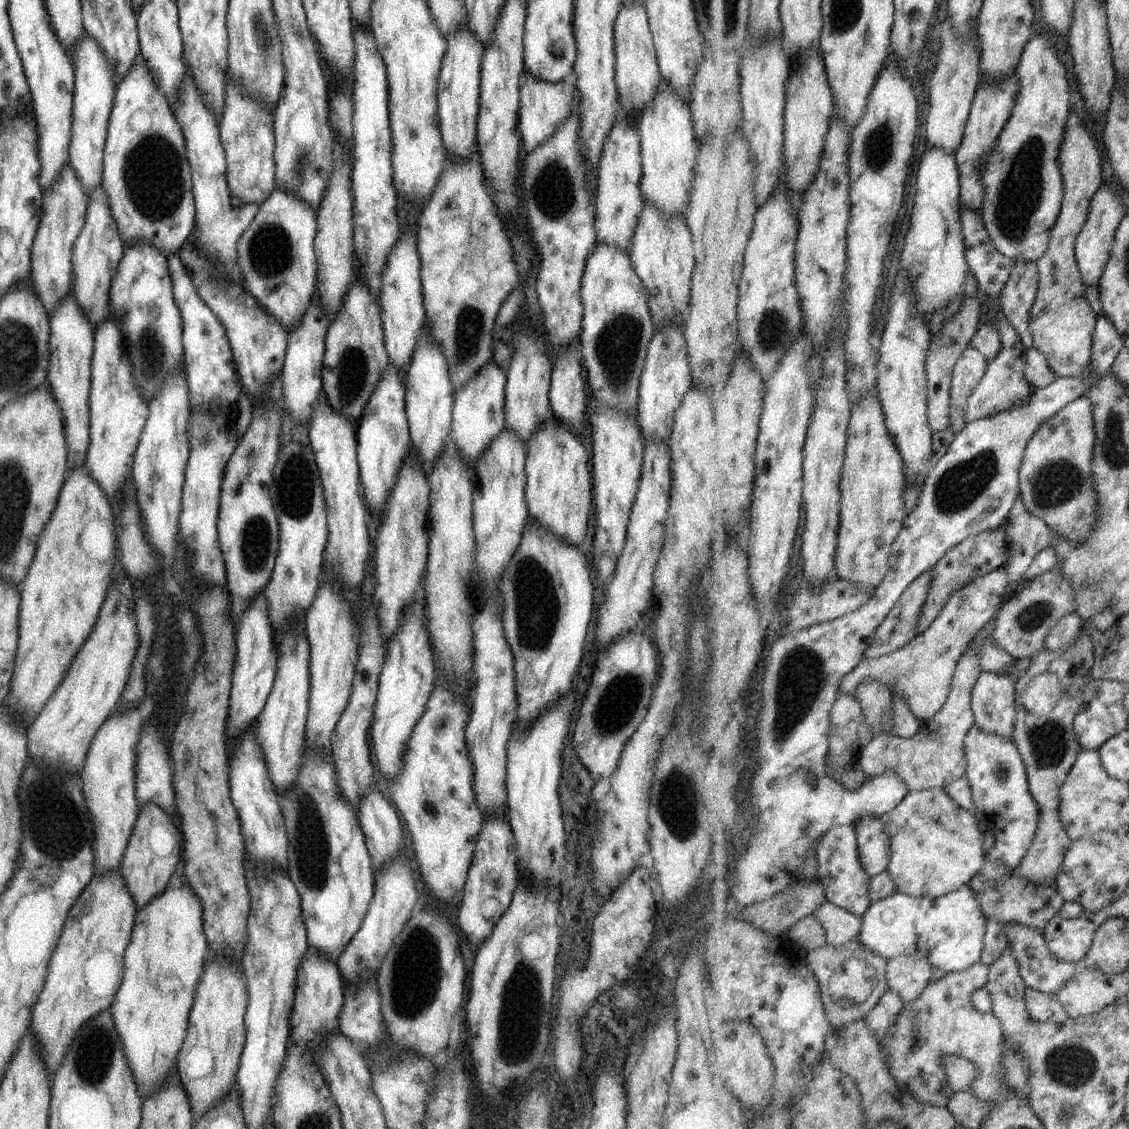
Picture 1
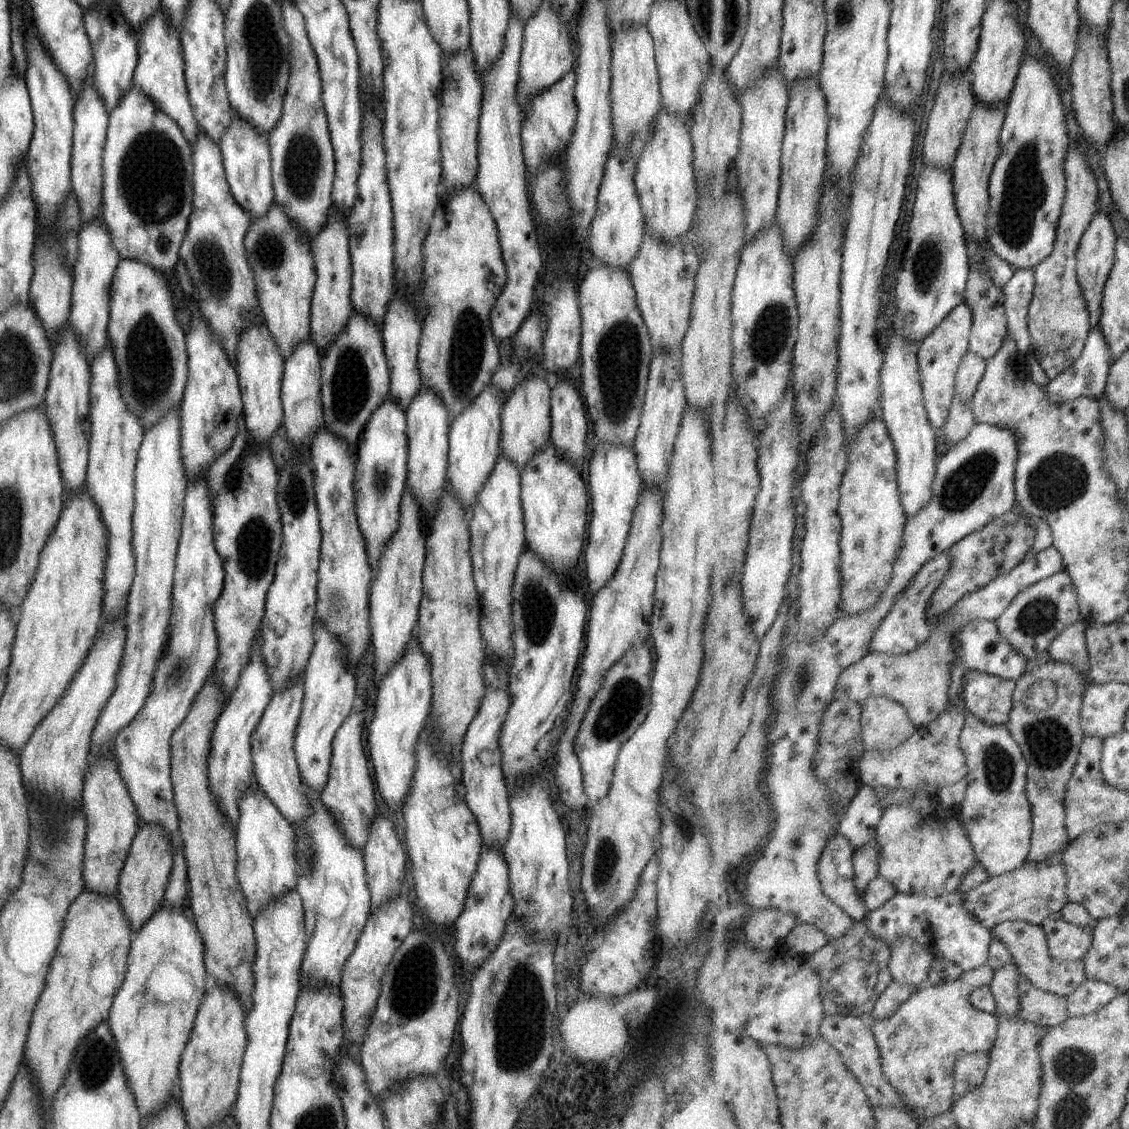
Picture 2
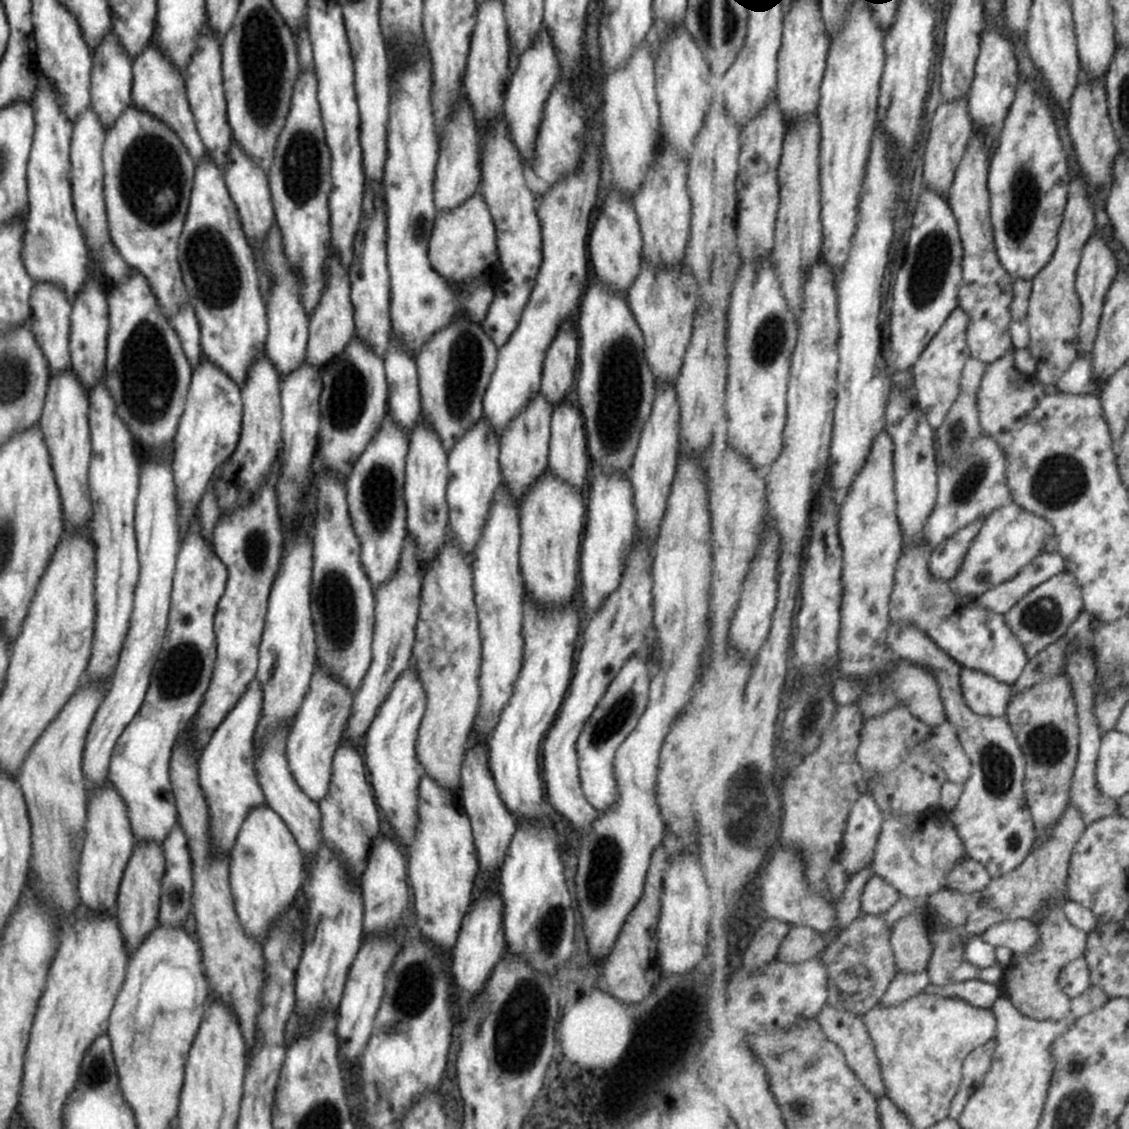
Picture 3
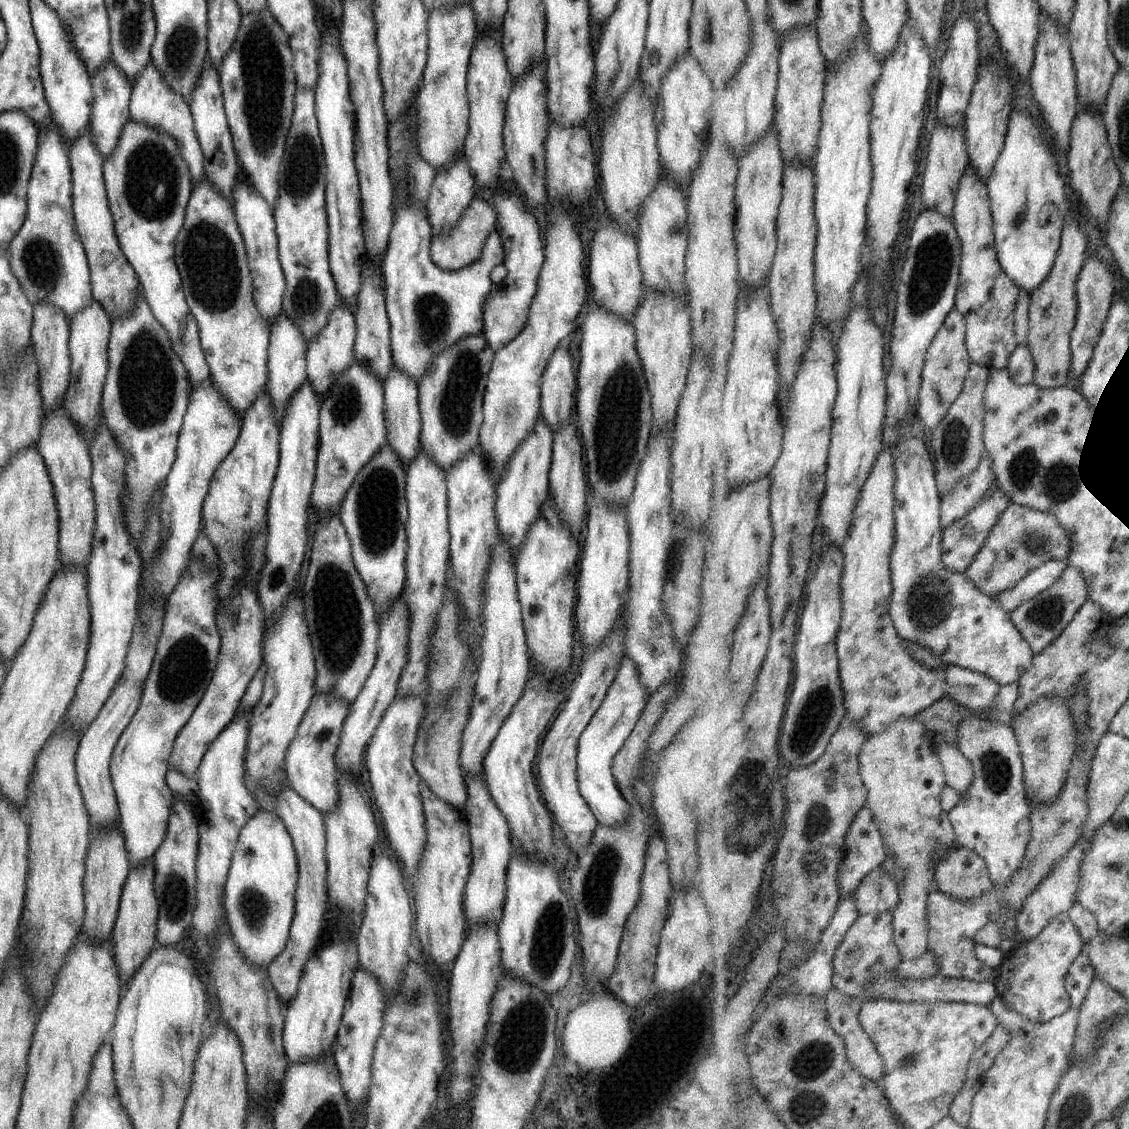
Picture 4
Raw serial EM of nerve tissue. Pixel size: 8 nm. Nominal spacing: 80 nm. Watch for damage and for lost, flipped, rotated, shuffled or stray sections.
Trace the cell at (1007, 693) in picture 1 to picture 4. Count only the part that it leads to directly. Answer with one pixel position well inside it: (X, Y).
(882, 682)

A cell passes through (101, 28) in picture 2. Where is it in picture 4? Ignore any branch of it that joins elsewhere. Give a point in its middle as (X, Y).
(109, 90)

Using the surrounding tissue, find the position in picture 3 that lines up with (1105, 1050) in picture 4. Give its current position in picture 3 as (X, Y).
(1105, 1050)

